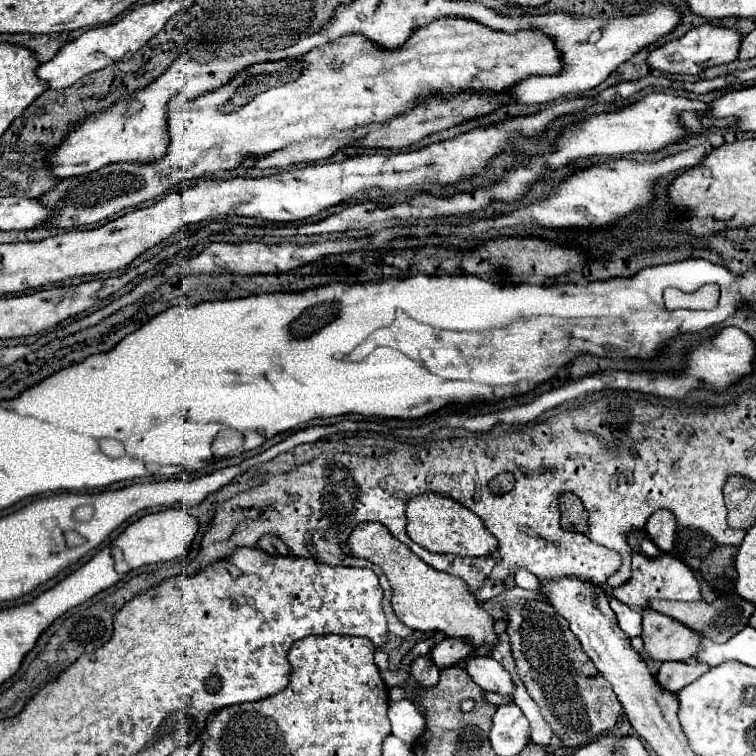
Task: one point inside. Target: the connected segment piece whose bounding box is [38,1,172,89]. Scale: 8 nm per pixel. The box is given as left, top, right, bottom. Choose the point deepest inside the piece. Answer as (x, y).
(98, 48)

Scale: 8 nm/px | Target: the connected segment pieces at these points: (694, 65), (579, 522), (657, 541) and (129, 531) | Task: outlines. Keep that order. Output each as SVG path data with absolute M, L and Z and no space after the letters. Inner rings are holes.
M706 23L706 25L694 27L684 37L680 37L676 41L668 41L662 47L656 47L654 51L650 51L648 67L656 69L656 71L662 71L662 73L674 73L674 75L698 75L700 71L704 71L708 67L734 61L736 55L738 55L738 47L740 47L740 35L734 29L712 27L712 25ZM672 53L678 53L680 61L670 63L666 57L672 55Z
M574 493L560 495L560 511L562 511L562 519L560 519L562 529L588 533L588 513L582 501Z
M660 509L656 511L648 523L646 523L646 535L650 541L664 553L668 553L674 545L674 535L676 535L676 519L670 511Z
M166 509L158 513L144 515L136 523L128 525L116 539L114 545L122 549L126 563L132 569L138 569L142 565L152 565L152 563L164 563L164 561L176 561L184 557L198 531L198 521L196 517L188 515L184 509Z

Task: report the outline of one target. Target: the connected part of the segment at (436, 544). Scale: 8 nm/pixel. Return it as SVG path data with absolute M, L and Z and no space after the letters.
M426 493L410 499L406 517L408 517L406 525L408 537L416 541L420 547L428 549L430 553L440 555L452 553L460 557L490 557L498 551L498 539L484 527L482 519L446 495Z

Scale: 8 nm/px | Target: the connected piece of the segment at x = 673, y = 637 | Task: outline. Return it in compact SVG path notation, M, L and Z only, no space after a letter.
M644 609L642 617L642 641L650 659L660 663L688 661L698 651L700 635L696 631L652 609Z

